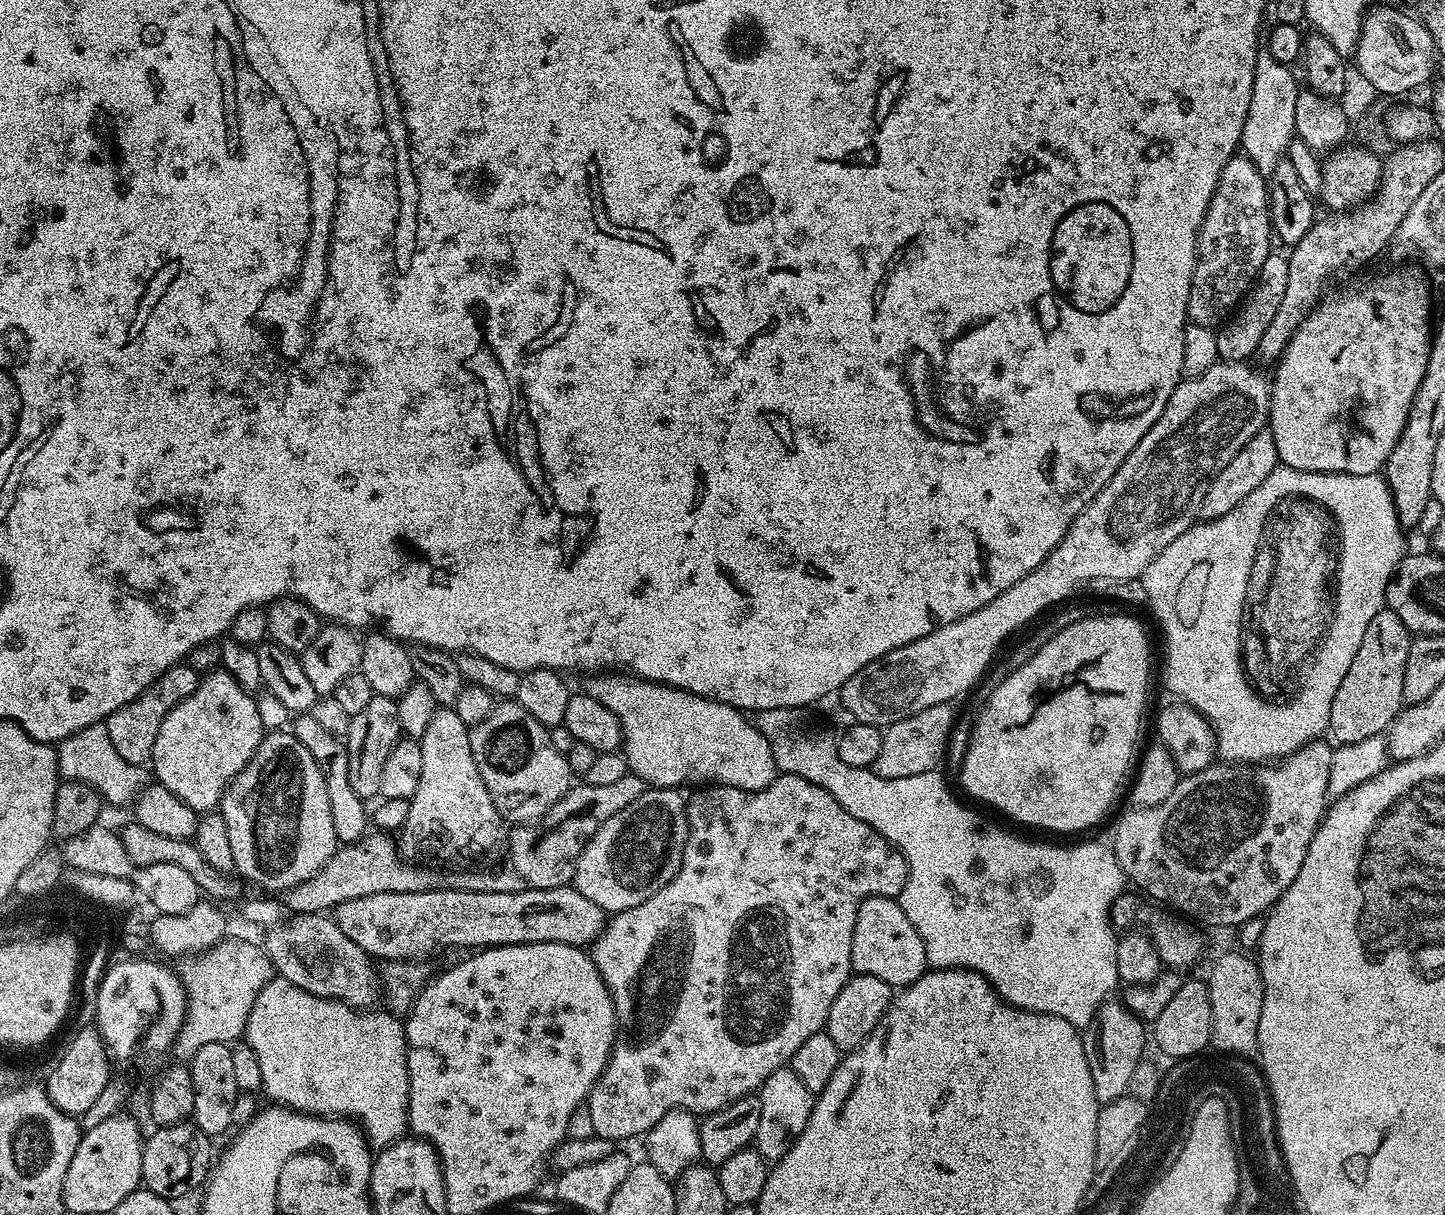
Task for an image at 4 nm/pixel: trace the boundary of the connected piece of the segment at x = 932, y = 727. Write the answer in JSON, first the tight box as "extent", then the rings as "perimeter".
{"extent":[872,703,956,778],"perimeter":[[[951,703],[930,706],[918,714],[910,714],[889,724],[883,729],[882,750],[872,764],[872,771],[882,778],[910,778],[910,774],[933,771],[948,748],[948,735],[951,734],[952,723],[956,720],[952,707]]]}

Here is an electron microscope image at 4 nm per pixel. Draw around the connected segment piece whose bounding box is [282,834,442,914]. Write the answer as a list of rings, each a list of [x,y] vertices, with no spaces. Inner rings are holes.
[[[366,834],[354,844],[337,847],[322,870],[306,882],[282,893],[282,903],[292,914],[324,914],[350,898],[366,898],[375,892],[430,892],[441,887],[442,880],[432,868],[416,868],[415,863],[402,858],[397,841],[388,834]]]

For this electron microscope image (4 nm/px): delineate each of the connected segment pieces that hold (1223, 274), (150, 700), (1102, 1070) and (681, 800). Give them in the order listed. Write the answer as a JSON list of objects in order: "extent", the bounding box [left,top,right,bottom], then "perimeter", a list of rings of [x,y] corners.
[{"extent":[1188,154,1274,329],"perimeter":[[[1233,154],[1230,162],[1226,162],[1226,166],[1222,168],[1218,186],[1214,190],[1196,238],[1196,265],[1188,299],[1188,319],[1191,323],[1210,329],[1223,325],[1227,321],[1224,319],[1228,315],[1231,317],[1237,311],[1238,305],[1255,285],[1256,277],[1262,270],[1262,262],[1268,260],[1273,251],[1272,244],[1274,245],[1272,217],[1268,207],[1269,191],[1266,176],[1245,154]]]},{"extent":[106,662,201,766],"perimeter":[[[187,662],[178,663],[160,675],[149,688],[142,690],[138,698],[134,698],[126,706],[108,716],[106,723],[110,742],[114,742],[114,750],[118,750],[119,756],[128,765],[144,766],[151,761],[154,738],[158,738],[158,730],[162,730],[162,718],[166,718],[166,714],[170,714],[170,710],[174,710],[178,702],[190,698],[190,694],[198,690],[201,679],[201,673],[192,669]]]},{"extent":[1084,1003,1146,1105],"perimeter":[[[1104,1003],[1100,1011],[1096,1013],[1094,1021],[1096,1040],[1088,1038],[1084,1041],[1090,1066],[1090,1078],[1094,1078],[1094,1094],[1101,1105],[1109,1104],[1127,1093],[1130,1078],[1134,1075],[1134,1066],[1138,1066],[1146,1056],[1144,1052],[1145,1021],[1139,1020],[1124,1003],[1112,1003]]]},{"extent":[574,787,688,914],"perimeter":[[[649,787],[626,810],[606,818],[576,859],[574,887],[606,914],[625,912],[658,894],[682,866],[688,837],[688,809],[683,791]]]}]

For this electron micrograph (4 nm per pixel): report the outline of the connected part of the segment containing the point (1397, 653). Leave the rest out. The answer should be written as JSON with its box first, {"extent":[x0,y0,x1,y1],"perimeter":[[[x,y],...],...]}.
{"extent":[1328,608,1413,745],"perimeter":[[[1381,608],[1370,626],[1366,626],[1366,635],[1362,638],[1362,646],[1358,646],[1358,654],[1354,654],[1354,662],[1350,662],[1350,670],[1346,670],[1346,678],[1342,678],[1342,686],[1338,686],[1338,694],[1334,694],[1334,702],[1330,702],[1330,722],[1328,732],[1337,745],[1362,742],[1365,738],[1374,738],[1387,733],[1392,721],[1400,715],[1404,699],[1402,698],[1402,678],[1406,674],[1406,654],[1410,650],[1413,637],[1410,635],[1402,618],[1387,608]]]}

